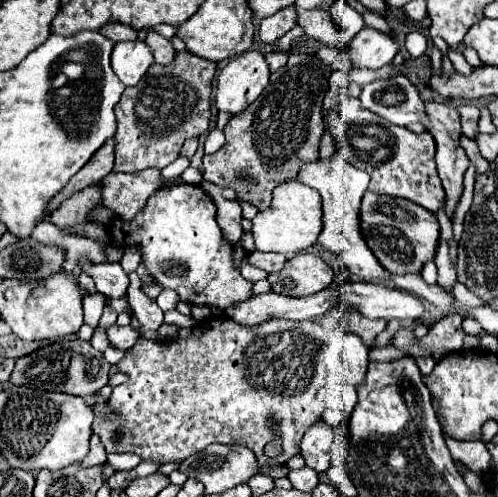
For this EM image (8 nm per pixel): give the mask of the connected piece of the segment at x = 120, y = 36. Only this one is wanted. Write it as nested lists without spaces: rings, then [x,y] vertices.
[[[119,21],[109,23],[109,25],[103,25],[101,27],[101,33],[105,37],[109,37],[111,41],[117,41],[117,43],[119,41],[135,41],[137,39],[137,31],[133,27],[129,27],[129,25],[119,23]]]

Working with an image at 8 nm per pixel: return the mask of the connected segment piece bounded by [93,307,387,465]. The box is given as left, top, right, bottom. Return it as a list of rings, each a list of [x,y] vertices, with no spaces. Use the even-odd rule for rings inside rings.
[[[341,307],[331,309],[327,315],[311,321],[265,321],[261,325],[237,325],[229,317],[211,317],[193,327],[187,339],[175,339],[169,343],[139,339],[133,349],[119,361],[119,371],[129,375],[129,381],[117,385],[109,399],[115,415],[109,419],[95,417],[93,433],[97,433],[107,453],[137,453],[145,461],[183,461],[185,457],[203,451],[211,443],[243,443],[255,455],[259,465],[283,465],[299,453],[299,443],[305,431],[321,419],[323,413],[323,385],[327,369],[319,361],[317,353],[331,329],[345,329],[357,333],[367,347],[375,347],[377,335],[387,327],[387,321],[365,319],[355,311]],[[267,417],[277,417],[283,433],[283,453],[279,457],[267,457],[263,447],[271,439],[271,431],[265,425]]]

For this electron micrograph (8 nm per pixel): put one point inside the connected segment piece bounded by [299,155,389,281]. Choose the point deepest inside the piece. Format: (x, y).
(341, 186)

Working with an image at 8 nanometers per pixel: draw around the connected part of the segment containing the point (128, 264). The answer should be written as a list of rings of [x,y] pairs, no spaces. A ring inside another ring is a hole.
[[[131,245],[125,247],[125,255],[123,255],[123,259],[121,259],[123,269],[125,269],[127,273],[131,273],[133,269],[137,269],[139,263],[141,263],[141,249],[139,249],[137,245],[135,245],[133,249],[131,249]]]

